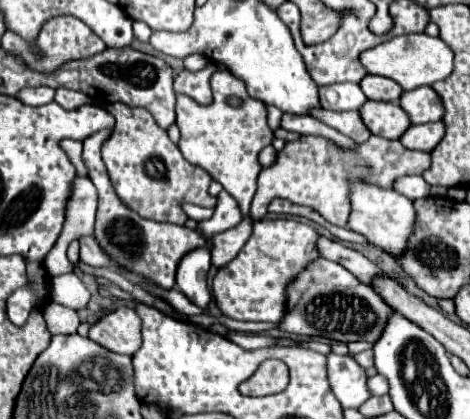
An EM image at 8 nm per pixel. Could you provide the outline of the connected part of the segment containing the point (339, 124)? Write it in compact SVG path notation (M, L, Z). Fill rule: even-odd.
M318 110L318 114L314 114L314 118L322 120L324 124L336 128L338 132L342 132L344 136L352 138L354 142L362 144L370 138L370 130L366 130L362 118L358 112L330 112L330 110Z

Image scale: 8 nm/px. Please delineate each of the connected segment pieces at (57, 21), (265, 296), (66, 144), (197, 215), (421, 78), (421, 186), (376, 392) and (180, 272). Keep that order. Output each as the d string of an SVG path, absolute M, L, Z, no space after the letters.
M56 16L50 22L46 22L46 28L42 28L42 34L38 36L38 48L44 54L42 60L34 58L34 54L30 52L26 42L22 42L22 38L18 38L18 34L8 34L6 32L4 38L2 38L2 48L6 52L22 58L26 62L26 66L30 66L30 70L36 70L36 72L42 72L42 74L52 74L70 60L84 60L84 58L96 56L96 54L106 50L104 42L82 20L78 20L74 16Z
M276 218L276 220L256 220L252 224L252 234L240 254L212 280L212 294L216 298L216 306L220 308L222 316L232 320L246 320L246 322L280 322L286 316L286 300L288 300L288 286L294 278L314 260L320 258L318 242L320 234L304 222L294 218Z
M66 138L60 142L60 148L66 152L66 156L70 158L70 162L74 164L76 174L86 176L86 168L84 168L82 158L80 158L80 152L82 152L82 142L78 142L78 140L68 140L68 138Z
M184 202L182 206L184 206L182 210L184 210L184 212L188 214L188 218L192 218L192 220L198 220L198 222L200 222L200 220L208 220L208 218L212 216L212 210L210 210L210 208L200 208L200 206L196 206L196 204L186 204L186 202Z
M428 34L396 36L360 54L360 62L362 66L366 66L368 74L392 78L404 90L414 90L418 86L430 86L432 82L448 78L452 72L452 58L454 58L452 50L440 38L430 38Z
M402 176L394 182L394 190L410 200L430 196L430 186L426 184L426 180L422 180L422 176Z
M380 374L368 378L368 390L370 390L372 396L384 396L384 394L388 394L388 382L386 382L386 378L382 378Z
M206 246L194 248L182 256L176 270L176 288L196 306L206 308L210 302L210 292L206 286L206 276L210 270L210 252Z

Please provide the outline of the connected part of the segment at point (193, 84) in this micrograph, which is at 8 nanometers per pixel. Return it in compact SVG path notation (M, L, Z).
M210 62L204 70L200 72L188 72L188 70L182 70L178 74L178 78L174 79L173 89L176 94L186 94L190 96L192 100L196 100L198 104L202 106L208 106L212 102L212 90L210 90L210 74L216 70L216 68L224 68L224 66L218 66L214 62Z

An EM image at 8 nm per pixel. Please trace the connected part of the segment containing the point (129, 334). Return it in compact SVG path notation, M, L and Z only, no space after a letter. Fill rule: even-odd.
M118 308L90 328L90 340L116 354L134 354L140 346L140 318L134 308Z

